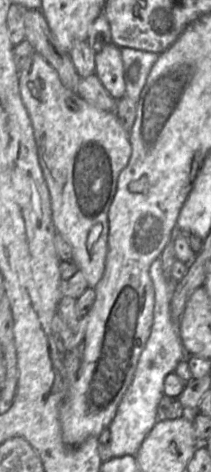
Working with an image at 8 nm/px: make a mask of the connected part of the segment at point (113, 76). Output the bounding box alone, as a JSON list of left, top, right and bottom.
[95,42,125,100]

